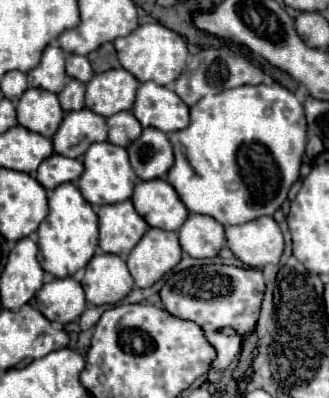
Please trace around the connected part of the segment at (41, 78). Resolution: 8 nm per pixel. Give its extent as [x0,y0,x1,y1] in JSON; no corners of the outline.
[27,43,65,93]

